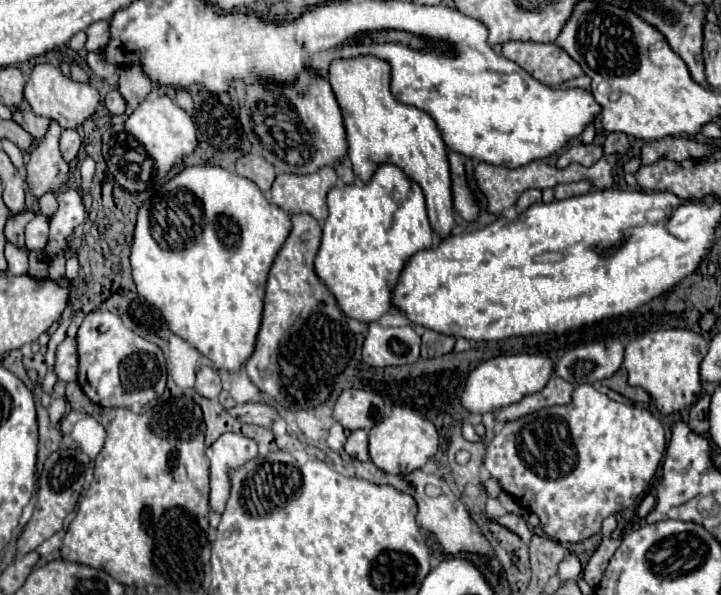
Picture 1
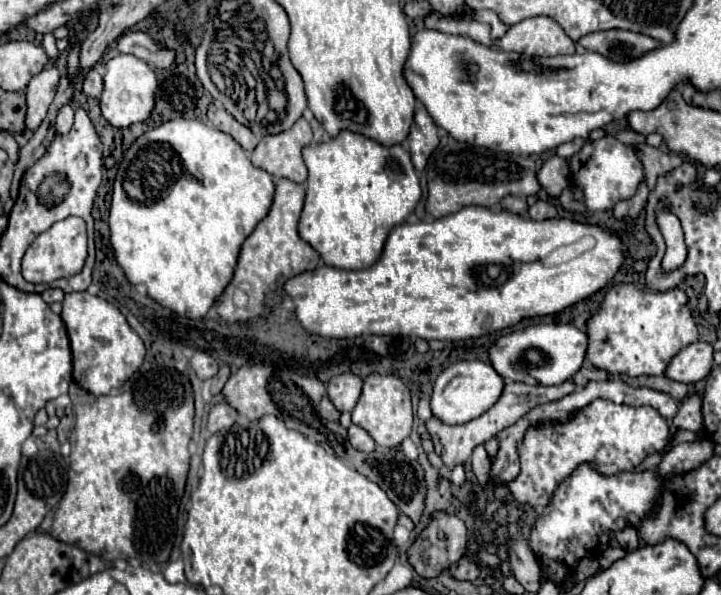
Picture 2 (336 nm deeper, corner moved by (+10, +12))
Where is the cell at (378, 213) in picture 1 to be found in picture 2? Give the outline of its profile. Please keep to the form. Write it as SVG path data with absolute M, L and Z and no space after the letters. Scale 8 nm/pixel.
M342 130L334 138L304 146L302 156L308 166L308 180L298 226L300 236L322 256L324 264L346 270L368 268L382 254L382 244L386 242L390 228L394 228L394 224L402 224L408 214L412 214L422 196L410 152L402 144L384 146L358 132Z

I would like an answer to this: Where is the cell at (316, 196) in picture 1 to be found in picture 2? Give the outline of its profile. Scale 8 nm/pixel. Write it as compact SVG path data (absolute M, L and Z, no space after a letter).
M302 116L290 130L264 136L252 152L252 164L278 178L302 184L308 176L302 160L302 148L312 144L312 130Z

